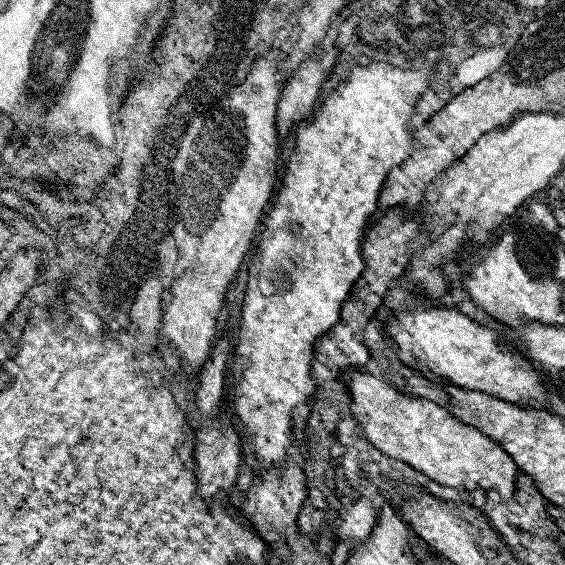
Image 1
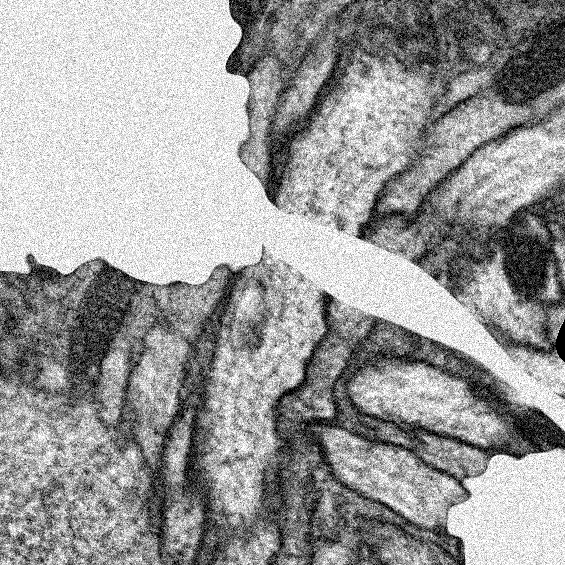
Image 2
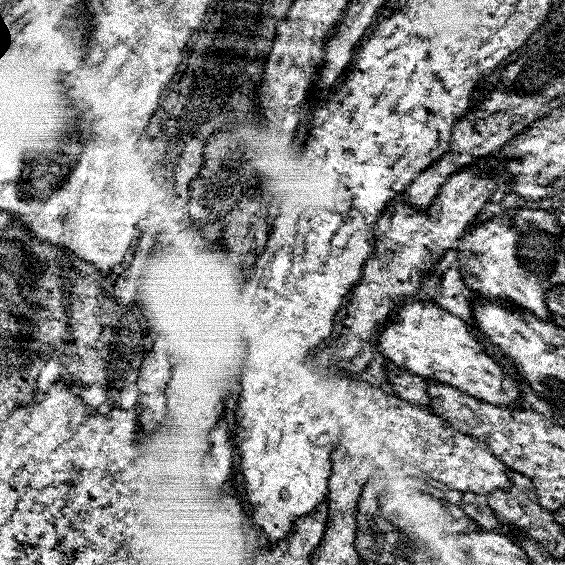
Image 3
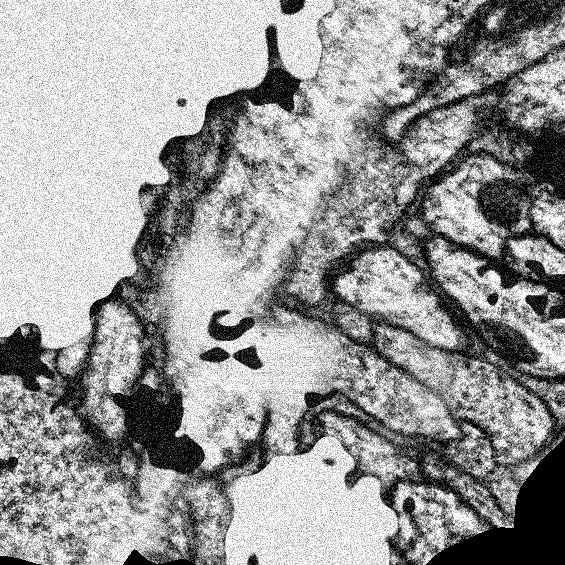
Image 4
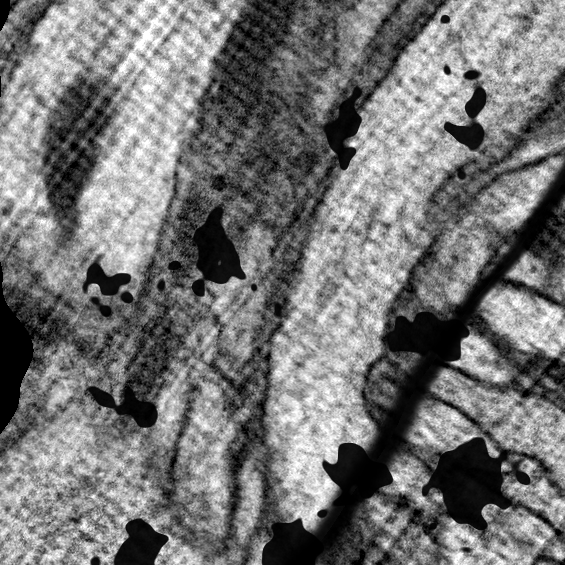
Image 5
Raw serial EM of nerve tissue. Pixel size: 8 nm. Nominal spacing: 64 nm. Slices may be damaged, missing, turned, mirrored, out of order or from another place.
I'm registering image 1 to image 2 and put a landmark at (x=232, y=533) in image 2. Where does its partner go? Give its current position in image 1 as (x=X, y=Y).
(x=264, y=477)

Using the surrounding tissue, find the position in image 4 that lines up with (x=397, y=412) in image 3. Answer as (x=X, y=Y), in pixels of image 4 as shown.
(x=352, y=354)

